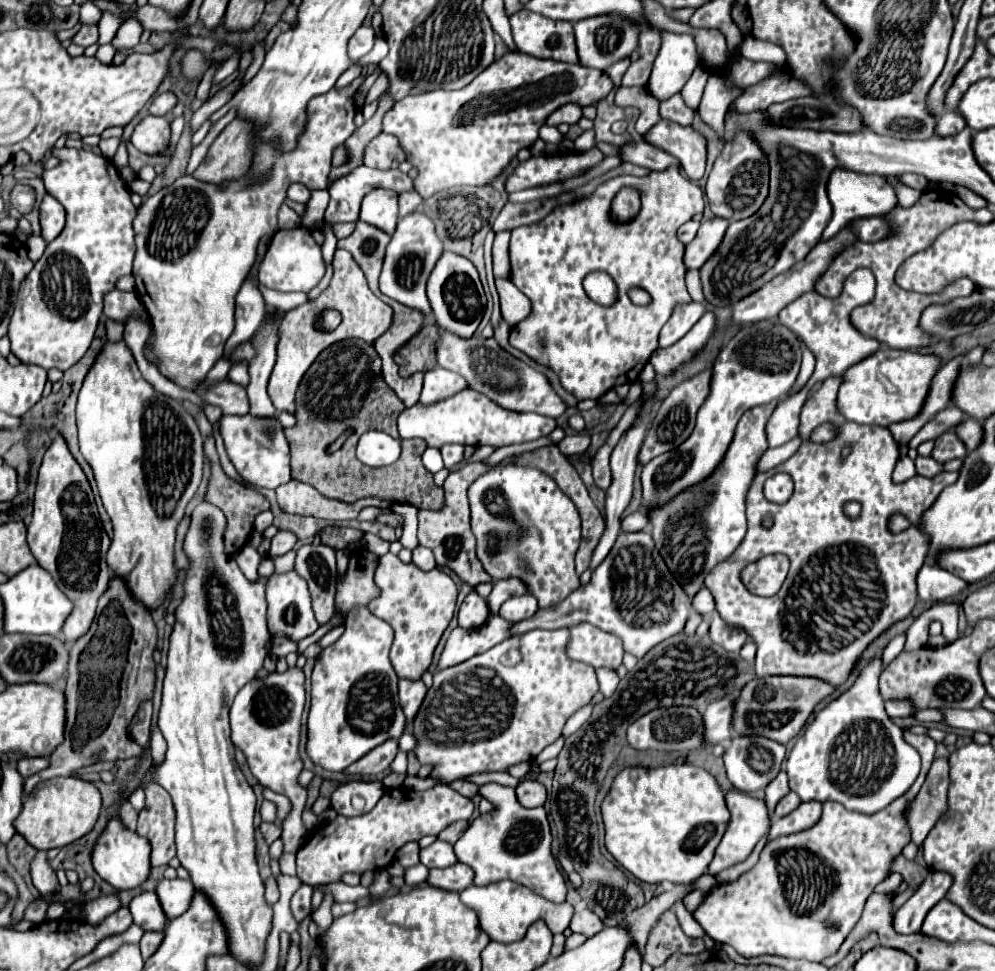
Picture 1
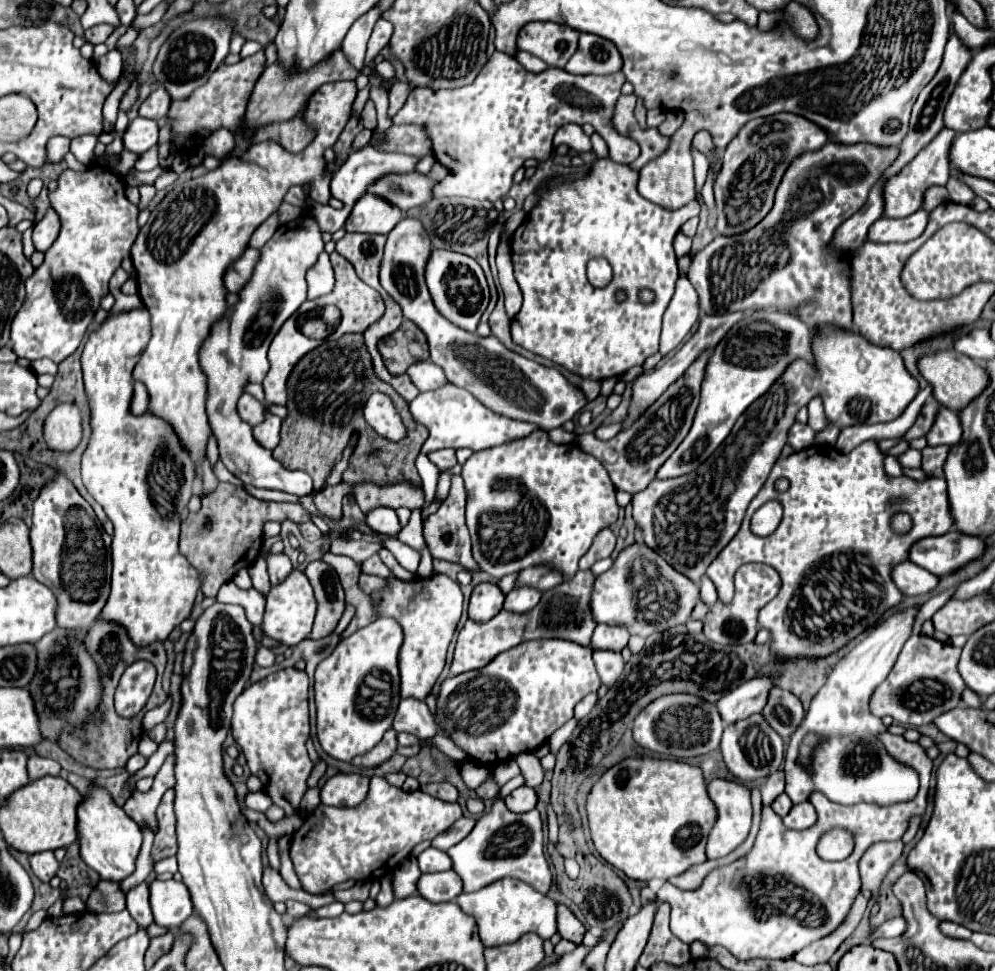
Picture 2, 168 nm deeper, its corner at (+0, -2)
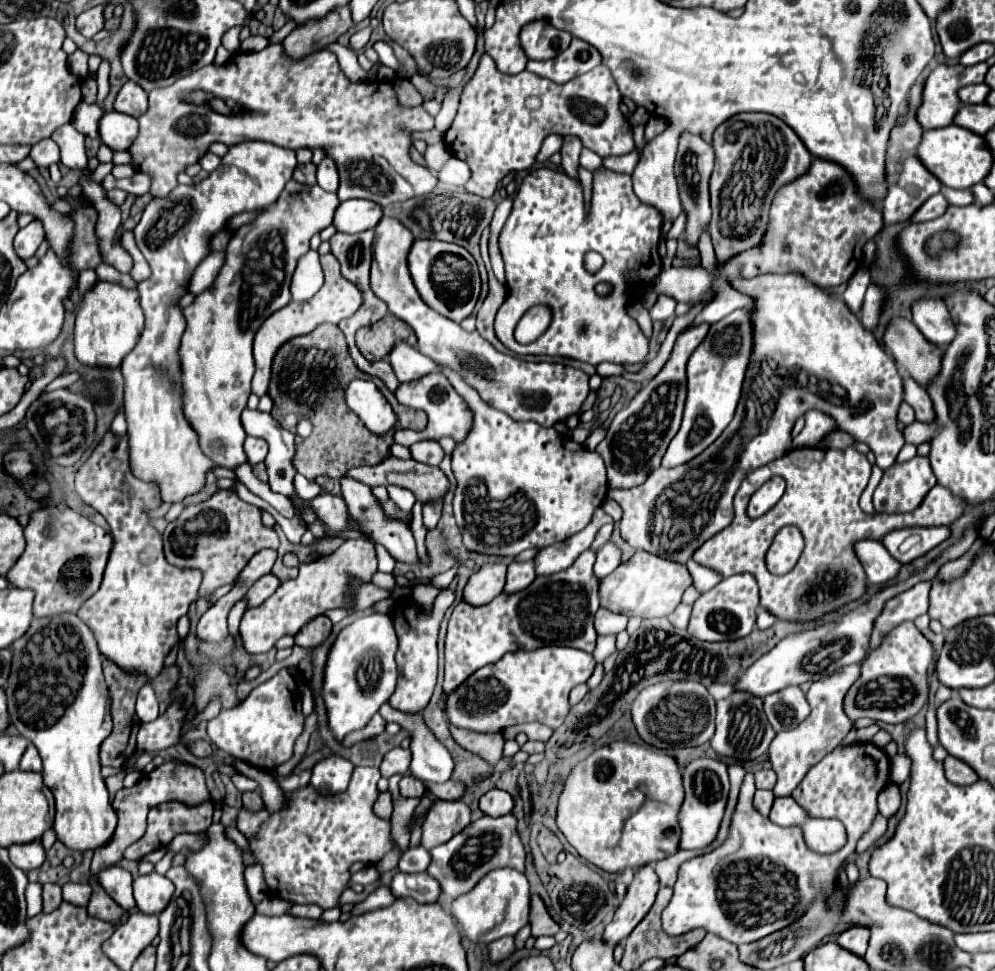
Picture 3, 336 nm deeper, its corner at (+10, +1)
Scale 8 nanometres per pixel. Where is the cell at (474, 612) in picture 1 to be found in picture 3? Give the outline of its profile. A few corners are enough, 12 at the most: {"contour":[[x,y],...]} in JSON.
{"contour":[[505,565],[475,571],[463,599],[481,607],[505,587]]}

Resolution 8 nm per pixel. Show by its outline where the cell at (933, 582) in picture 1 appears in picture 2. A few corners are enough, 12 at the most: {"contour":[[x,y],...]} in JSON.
{"contour":[[899,562],[891,578],[901,594],[931,592],[939,578],[915,566]]}

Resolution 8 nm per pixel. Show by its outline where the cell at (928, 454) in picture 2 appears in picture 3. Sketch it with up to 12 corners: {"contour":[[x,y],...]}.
{"contour":[[915,455],[883,473],[873,493],[879,513],[913,511],[937,483]]}

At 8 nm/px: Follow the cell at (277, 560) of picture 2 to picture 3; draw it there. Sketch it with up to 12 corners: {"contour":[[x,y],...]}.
{"contour":[[263,575],[247,591],[249,607],[261,605],[279,587],[279,577]]}

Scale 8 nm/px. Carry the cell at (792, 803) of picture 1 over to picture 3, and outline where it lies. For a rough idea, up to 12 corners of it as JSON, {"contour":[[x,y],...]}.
{"contour":[[757,791],[753,805],[761,815],[769,815],[773,791]]}

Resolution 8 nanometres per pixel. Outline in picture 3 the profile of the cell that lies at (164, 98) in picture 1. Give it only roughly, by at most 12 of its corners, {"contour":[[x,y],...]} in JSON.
{"contour":[[127,81],[115,99],[115,109],[141,117],[149,95],[137,83]]}

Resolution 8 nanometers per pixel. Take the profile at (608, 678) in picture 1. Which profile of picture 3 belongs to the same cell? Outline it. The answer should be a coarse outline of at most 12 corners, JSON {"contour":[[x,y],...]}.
{"contour":[[613,635],[597,637],[597,647],[593,659],[603,663],[609,655],[615,653]]}

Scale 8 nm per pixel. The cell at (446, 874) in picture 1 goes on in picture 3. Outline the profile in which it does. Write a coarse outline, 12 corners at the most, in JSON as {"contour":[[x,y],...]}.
{"contour":[[397,873],[395,897],[435,903],[441,885],[429,873]]}

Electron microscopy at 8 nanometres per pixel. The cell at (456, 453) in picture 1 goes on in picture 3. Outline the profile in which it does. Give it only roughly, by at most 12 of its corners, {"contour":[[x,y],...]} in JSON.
{"contour":[[421,441],[411,449],[413,459],[439,465],[443,449],[437,441]]}

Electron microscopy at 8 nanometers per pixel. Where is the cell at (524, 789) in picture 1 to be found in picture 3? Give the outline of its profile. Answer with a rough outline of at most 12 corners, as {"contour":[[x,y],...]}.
{"contour":[[491,789],[479,801],[485,815],[501,817],[515,801],[503,789]]}

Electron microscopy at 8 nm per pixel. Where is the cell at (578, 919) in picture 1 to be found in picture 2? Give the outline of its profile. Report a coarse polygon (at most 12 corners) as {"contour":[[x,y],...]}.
{"contour":[[557,904],[557,934],[581,944],[585,926]]}

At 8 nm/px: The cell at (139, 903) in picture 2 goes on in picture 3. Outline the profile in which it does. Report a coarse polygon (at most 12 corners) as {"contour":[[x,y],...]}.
{"contour":[[109,867],[99,883],[125,911],[135,907],[133,877]]}

